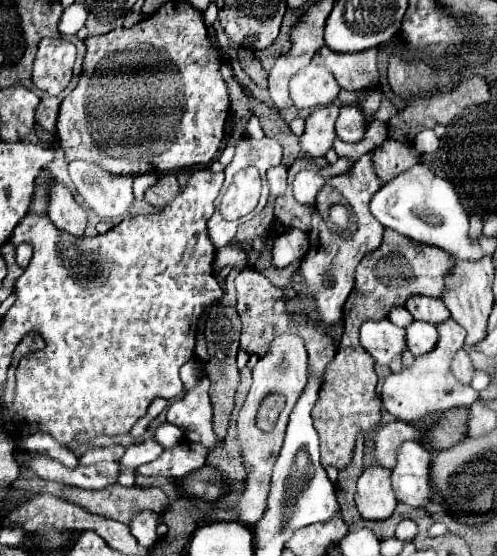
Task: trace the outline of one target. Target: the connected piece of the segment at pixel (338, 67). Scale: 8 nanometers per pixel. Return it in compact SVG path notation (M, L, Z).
M326 46L318 52L324 66L336 76L338 84L350 92L364 92L378 84L376 50L368 50L354 56L342 56Z

